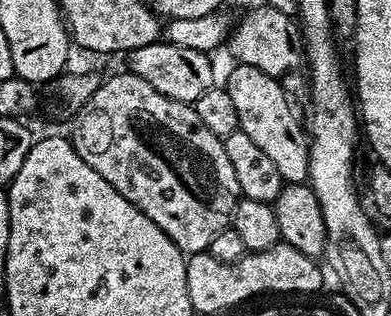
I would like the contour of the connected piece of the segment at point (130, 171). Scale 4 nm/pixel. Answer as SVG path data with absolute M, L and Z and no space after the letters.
M122 71L110 81L109 78L102 80L91 99L77 112L73 127L71 140L83 163L99 171L115 191L122 193L136 209L143 210L182 253L206 252L211 239L215 239L219 231L230 228L241 197L239 183L231 168L231 159L227 159L224 140L203 127L203 119L199 119L192 104L160 94L150 83Z

